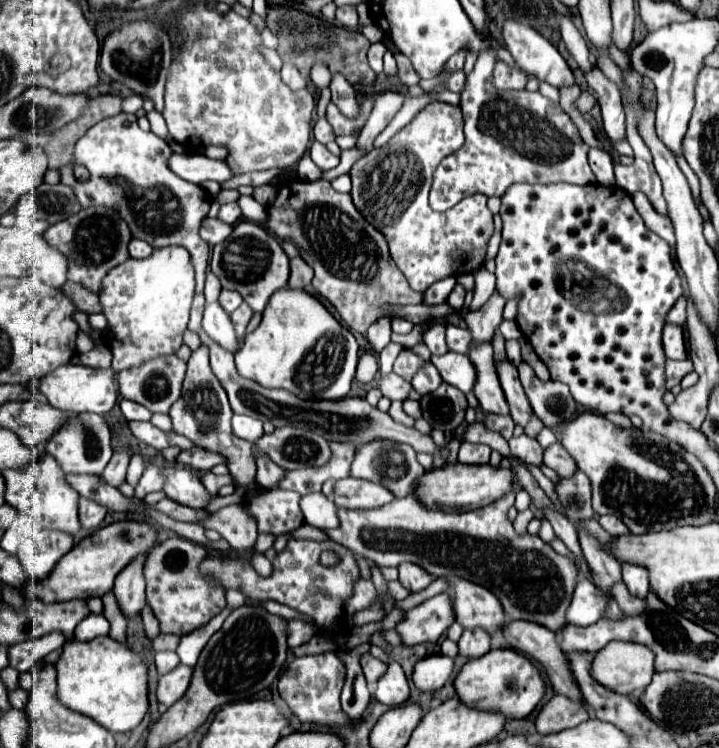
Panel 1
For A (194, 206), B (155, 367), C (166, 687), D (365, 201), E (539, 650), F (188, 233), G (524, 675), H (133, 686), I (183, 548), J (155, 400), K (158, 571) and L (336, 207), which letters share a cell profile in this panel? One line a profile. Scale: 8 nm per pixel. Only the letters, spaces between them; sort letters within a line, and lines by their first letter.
A F
B J
C
D
E
G
H
I K
L

